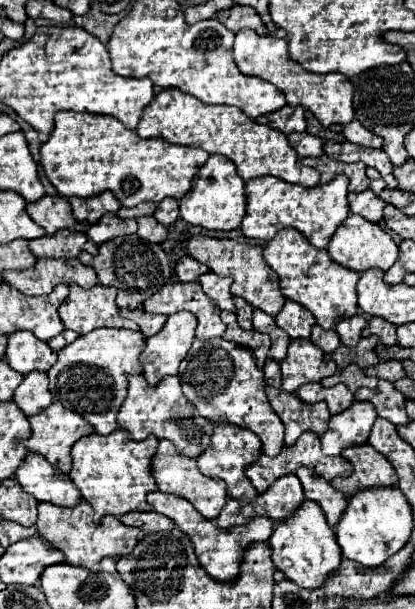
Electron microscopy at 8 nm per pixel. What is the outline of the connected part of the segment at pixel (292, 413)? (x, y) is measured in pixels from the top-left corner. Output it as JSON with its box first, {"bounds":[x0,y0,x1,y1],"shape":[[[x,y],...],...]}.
{"bounds":[266,388,328,446],"shape":[[[266,388],[268,400],[272,410],[280,416],[280,420],[286,426],[286,444],[292,446],[302,432],[314,432],[314,434],[324,434],[328,430],[328,406],[326,402],[318,404],[304,404],[298,400],[294,394],[288,394],[278,388]]]}

